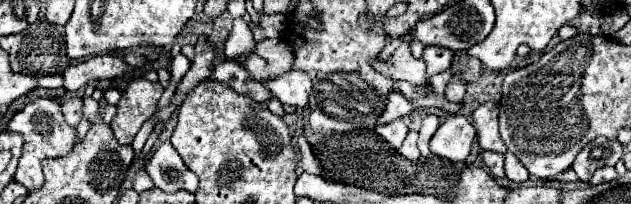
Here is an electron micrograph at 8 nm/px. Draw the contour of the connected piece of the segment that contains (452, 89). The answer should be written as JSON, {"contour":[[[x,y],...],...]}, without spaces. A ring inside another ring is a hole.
{"contour":[[[452,76],[446,86],[446,98],[450,102],[462,102],[464,94],[466,94],[466,82],[460,76]]]}

